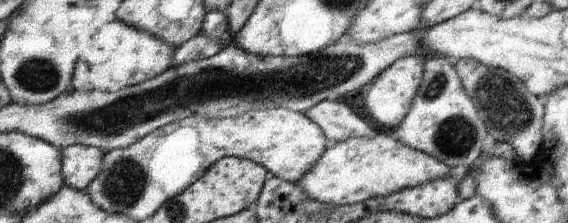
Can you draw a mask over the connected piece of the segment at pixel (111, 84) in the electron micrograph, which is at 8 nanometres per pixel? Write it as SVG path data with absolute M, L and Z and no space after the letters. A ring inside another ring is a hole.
M101 20L99 28L97 28L97 24L81 26L81 28L91 32L93 42L91 42L91 49L83 50L76 65L71 82L74 91L113 93L156 78L165 70L175 66L174 52L176 48L149 32L128 26L118 20Z

